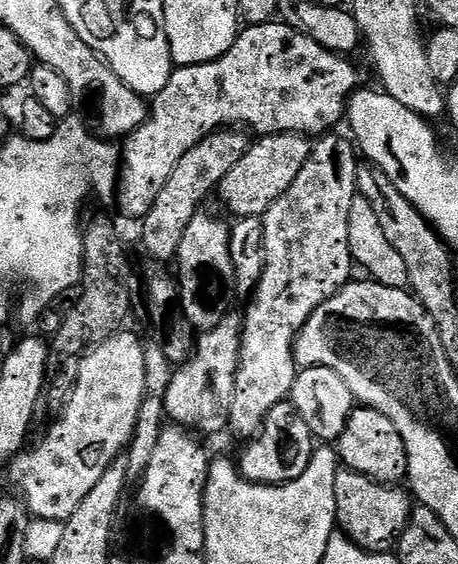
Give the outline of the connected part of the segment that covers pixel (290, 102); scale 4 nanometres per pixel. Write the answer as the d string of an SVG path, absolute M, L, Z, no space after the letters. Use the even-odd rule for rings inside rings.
M275 19L263 25L246 25L238 37L220 55L220 59L184 65L175 68L168 83L153 98L145 123L131 131L120 149L120 176L116 190L118 209L126 217L141 219L148 215L156 195L160 195L164 183L172 176L172 167L196 147L209 133L217 133L227 127L251 125L262 135L271 133L304 133L322 135L338 120L343 120L348 109L350 94L359 88L358 69L349 56L316 43L306 33Z

